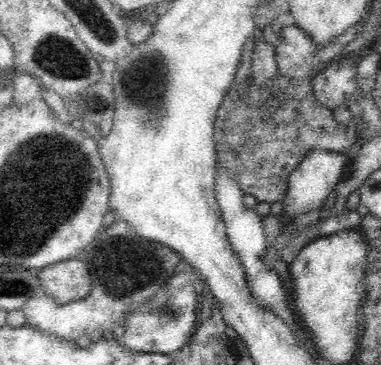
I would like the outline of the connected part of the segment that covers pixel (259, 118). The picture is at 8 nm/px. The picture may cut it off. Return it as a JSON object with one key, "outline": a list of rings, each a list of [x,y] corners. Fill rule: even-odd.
{"outline":[[[277,74],[265,86],[259,85],[254,78],[249,83],[239,85],[233,81],[230,84],[216,112],[214,141],[218,164],[233,174],[243,194],[252,195],[258,202],[273,203],[285,198],[291,173],[307,152],[324,150],[343,153],[347,137],[345,126],[335,120],[333,110],[323,106],[315,97],[310,74],[302,79]]]}

